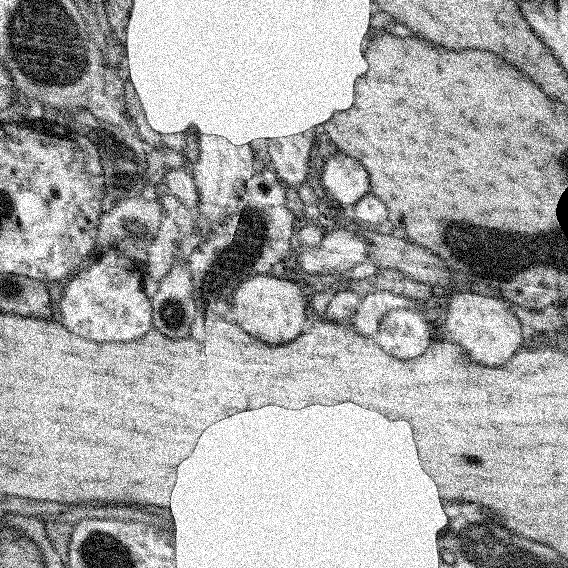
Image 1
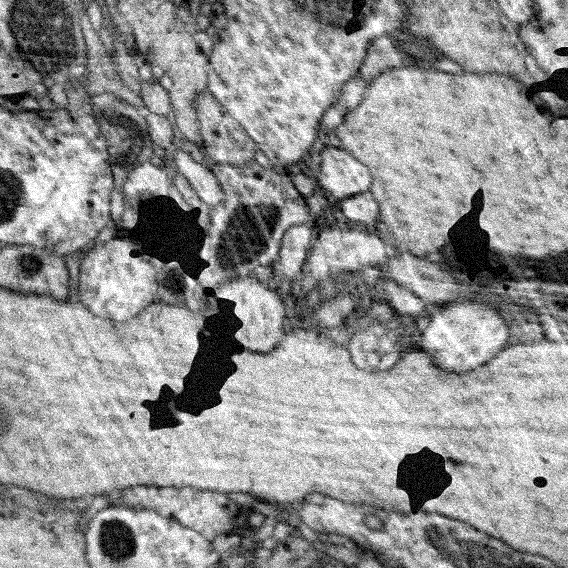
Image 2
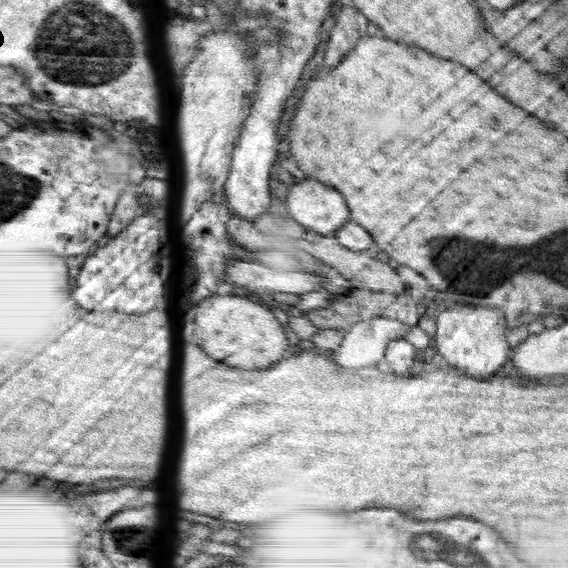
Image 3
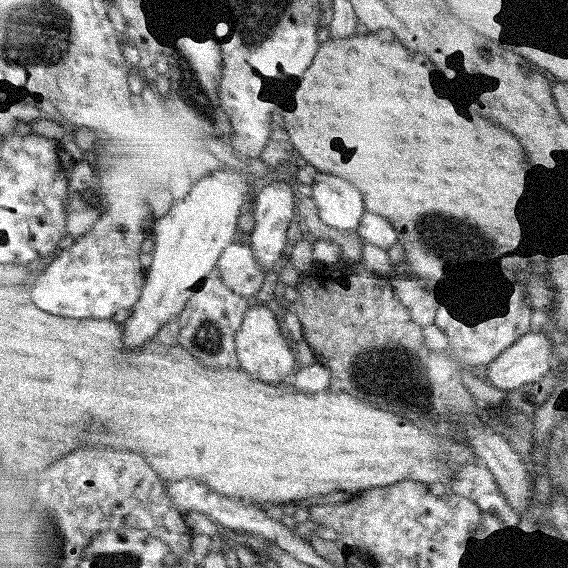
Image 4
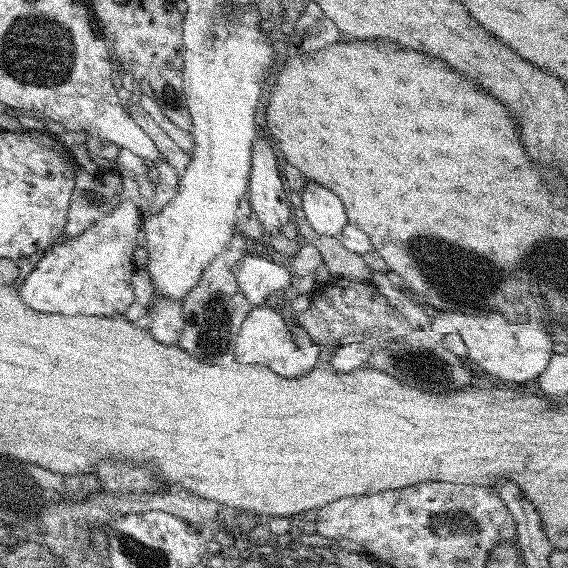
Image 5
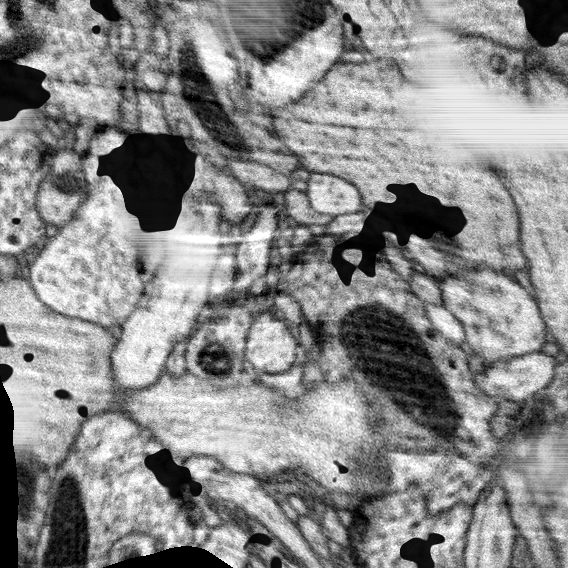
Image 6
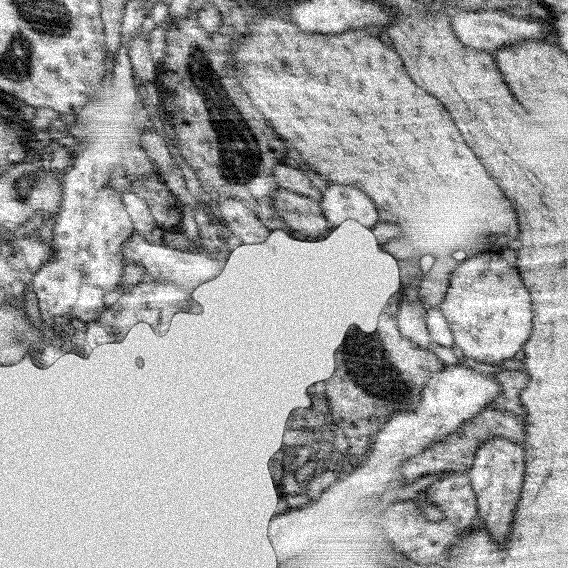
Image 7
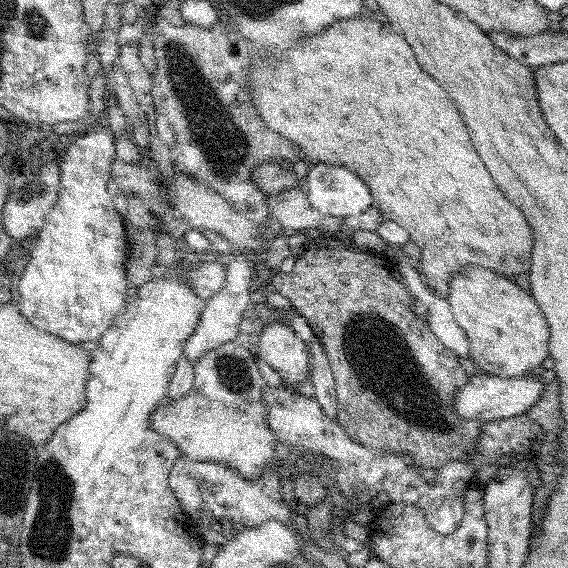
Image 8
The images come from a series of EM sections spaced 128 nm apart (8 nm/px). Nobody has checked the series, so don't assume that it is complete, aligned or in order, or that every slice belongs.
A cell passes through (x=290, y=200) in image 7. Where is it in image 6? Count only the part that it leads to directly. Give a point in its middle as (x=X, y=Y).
(x=297, y=205)

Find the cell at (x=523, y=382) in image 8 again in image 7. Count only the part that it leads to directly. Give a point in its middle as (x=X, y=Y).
(x=460, y=393)

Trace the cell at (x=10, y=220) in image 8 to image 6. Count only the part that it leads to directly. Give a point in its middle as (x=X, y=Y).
(x=67, y=188)

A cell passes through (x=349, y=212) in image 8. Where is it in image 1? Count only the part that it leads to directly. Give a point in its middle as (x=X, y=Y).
(x=348, y=181)

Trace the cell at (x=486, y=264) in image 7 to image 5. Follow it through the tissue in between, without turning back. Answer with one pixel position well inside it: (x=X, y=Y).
(x=513, y=348)

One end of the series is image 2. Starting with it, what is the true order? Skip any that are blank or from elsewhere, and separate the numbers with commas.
2, 1, 3, 5, 4, 6, 8, 7

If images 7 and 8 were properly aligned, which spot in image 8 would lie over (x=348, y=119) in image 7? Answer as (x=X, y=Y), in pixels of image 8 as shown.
(x=352, y=105)

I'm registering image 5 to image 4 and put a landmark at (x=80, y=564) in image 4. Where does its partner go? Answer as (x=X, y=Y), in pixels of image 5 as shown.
(x=121, y=558)

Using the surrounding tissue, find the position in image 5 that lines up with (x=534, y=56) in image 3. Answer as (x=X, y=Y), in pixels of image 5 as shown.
(x=544, y=47)

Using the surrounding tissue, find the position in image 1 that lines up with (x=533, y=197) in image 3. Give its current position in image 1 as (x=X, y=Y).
(x=536, y=186)

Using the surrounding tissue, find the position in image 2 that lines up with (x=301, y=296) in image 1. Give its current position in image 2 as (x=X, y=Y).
(x=283, y=308)

